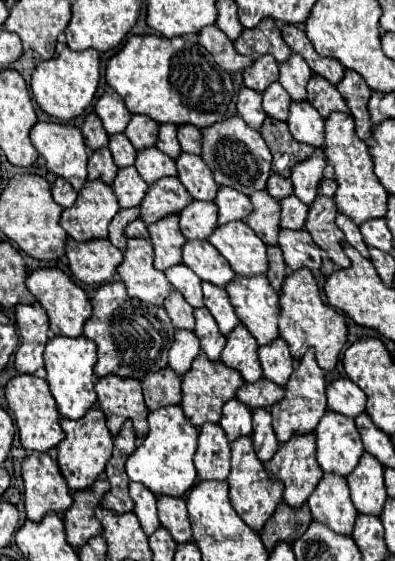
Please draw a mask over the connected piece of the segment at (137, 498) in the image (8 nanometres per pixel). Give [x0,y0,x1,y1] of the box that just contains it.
[129,482,159,536]

